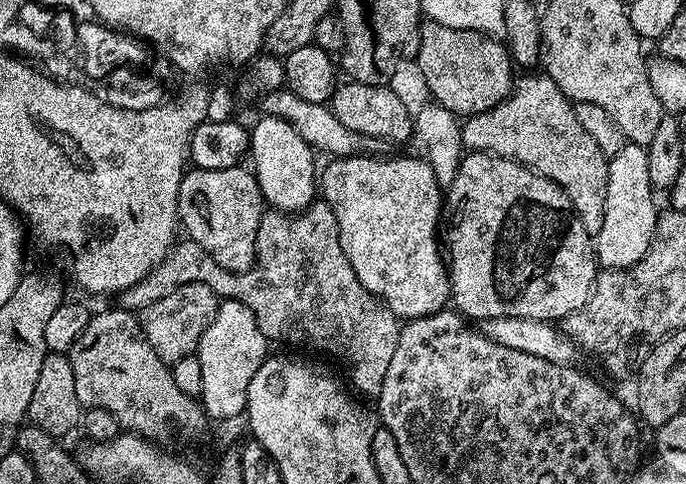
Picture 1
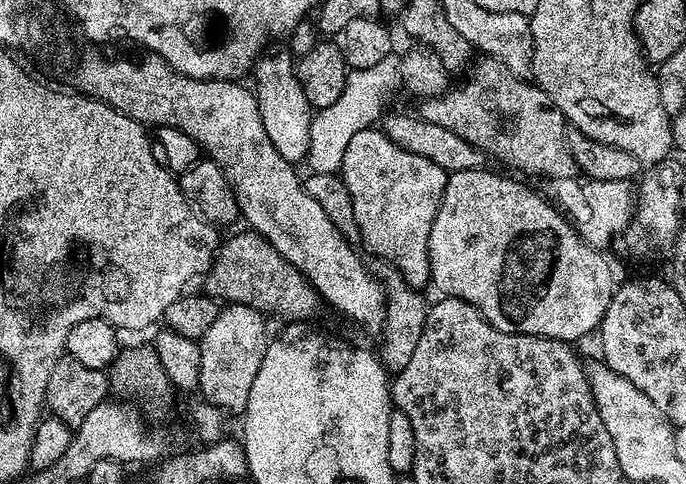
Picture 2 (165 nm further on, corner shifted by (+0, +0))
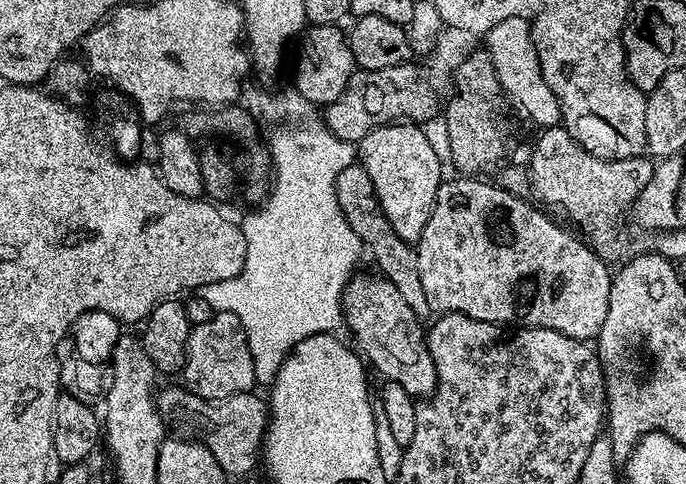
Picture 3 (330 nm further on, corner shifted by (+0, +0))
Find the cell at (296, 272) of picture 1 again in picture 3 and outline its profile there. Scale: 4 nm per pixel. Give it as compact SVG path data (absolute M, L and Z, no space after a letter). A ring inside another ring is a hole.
M354 162L338 174L336 197L338 206L344 211L344 217L350 222L354 234L358 234L360 241L367 247L369 244L376 252L388 252L392 265L386 269L386 275L390 282L394 282L394 286L398 286L402 298L410 302L410 310L414 310L416 316L427 317L426 314L429 315L430 309L426 302L426 294L422 291L422 278L418 278L418 266L415 262L416 249L409 241L398 238L398 234L394 232L394 226L390 226L384 213L380 211L380 203L377 202L374 194L374 182L370 182L370 174L366 174L363 164Z

